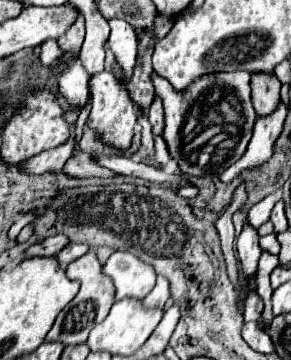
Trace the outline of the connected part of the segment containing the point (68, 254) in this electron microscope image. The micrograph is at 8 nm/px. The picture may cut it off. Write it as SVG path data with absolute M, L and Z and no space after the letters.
M67 244L55 258L59 260L61 266L67 266L67 264L71 264L73 260L77 260L79 256L83 256L87 250L89 250L89 246L81 246L81 244L75 244L75 246L73 246L73 244Z

